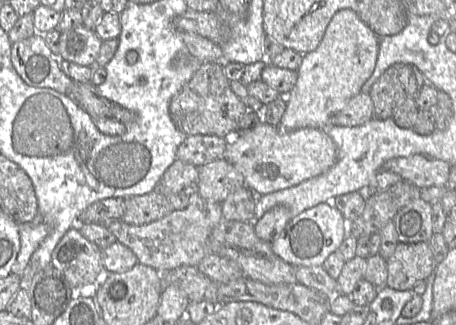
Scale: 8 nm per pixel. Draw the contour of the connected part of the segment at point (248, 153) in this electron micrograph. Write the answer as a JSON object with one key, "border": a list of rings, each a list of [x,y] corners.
{"border":[[[259,121],[228,139],[223,157],[244,177],[254,193],[266,194],[295,186],[327,171],[337,159],[337,147],[324,128],[283,130]]]}

